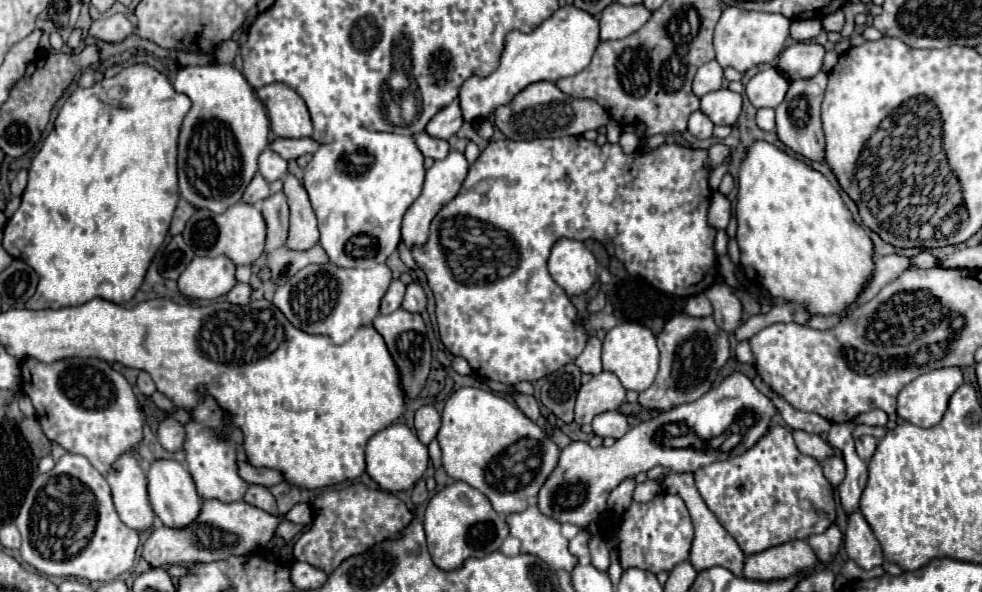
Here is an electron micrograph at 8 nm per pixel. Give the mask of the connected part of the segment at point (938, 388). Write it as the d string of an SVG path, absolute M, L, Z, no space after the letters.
M945 367L945 369L935 369L925 375L919 375L913 379L909 385L905 385L897 397L897 415L917 427L929 429L939 425L943 419L943 413L947 409L949 397L955 393L955 389L963 383L963 375L959 367Z

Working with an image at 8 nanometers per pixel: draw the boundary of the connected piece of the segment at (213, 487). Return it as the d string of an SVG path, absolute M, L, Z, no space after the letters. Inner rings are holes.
M209 397L203 399L203 403L199 403L193 411L193 421L185 425L187 437L185 437L185 453L187 453L187 469L197 485L197 493L203 499L217 499L223 503L233 503L233 501L241 501L245 491L247 491L247 483L237 475L237 465L235 465L235 449L241 445L241 431L229 427L223 419L223 413L219 411L217 403ZM215 431L227 433L231 437L231 443L225 443L217 437Z

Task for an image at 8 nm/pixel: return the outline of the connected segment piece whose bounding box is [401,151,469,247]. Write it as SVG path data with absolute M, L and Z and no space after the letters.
M451 151L445 159L433 163L433 167L431 167L431 169L427 171L427 175L425 175L425 185L423 185L421 195L415 199L415 203L407 209L407 213L405 213L405 217L403 217L401 243L403 243L405 247L415 247L415 245L425 245L425 243L427 243L431 219L437 215L437 211L439 211L445 203L449 203L449 201L457 195L457 191L459 191L459 187L461 187L465 175L467 175L467 167L469 167L469 165L467 165L463 153L459 153L459 151Z

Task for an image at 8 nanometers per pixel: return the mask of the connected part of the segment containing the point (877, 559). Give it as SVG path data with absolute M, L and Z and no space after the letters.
M851 513L845 533L845 551L861 569L873 569L883 565L883 551L875 539L869 523L861 513Z

